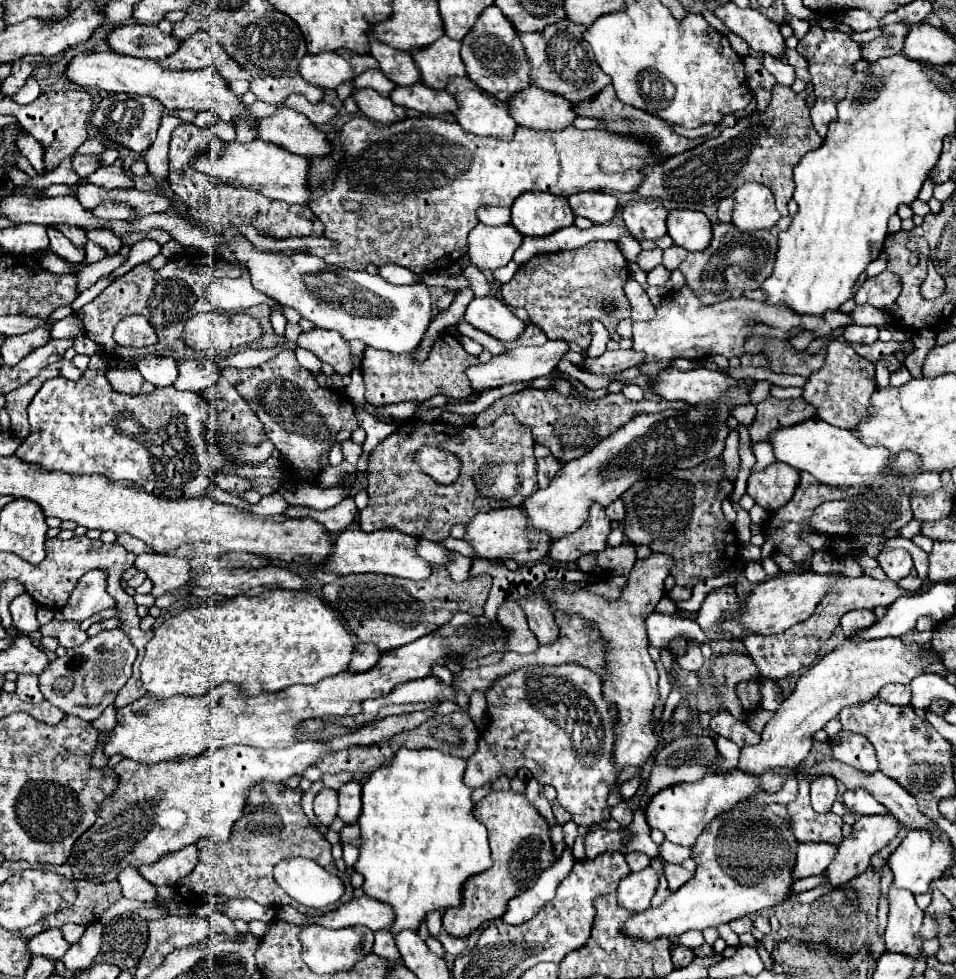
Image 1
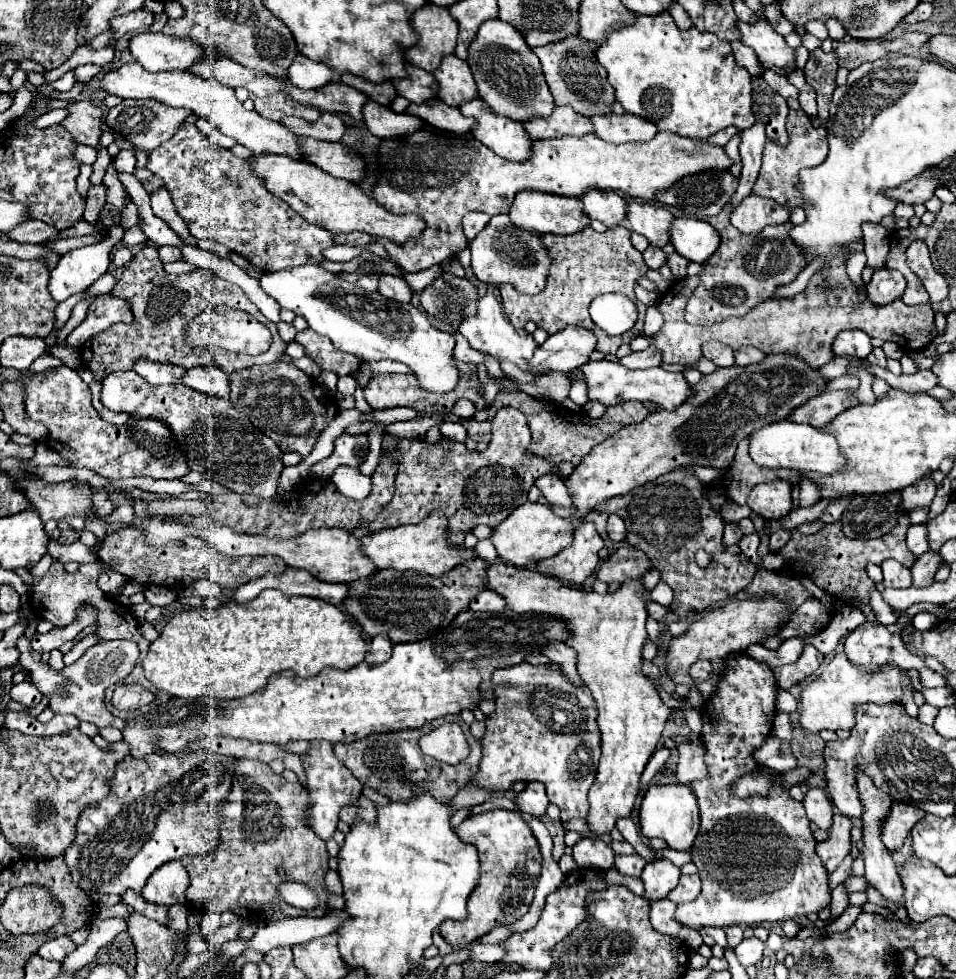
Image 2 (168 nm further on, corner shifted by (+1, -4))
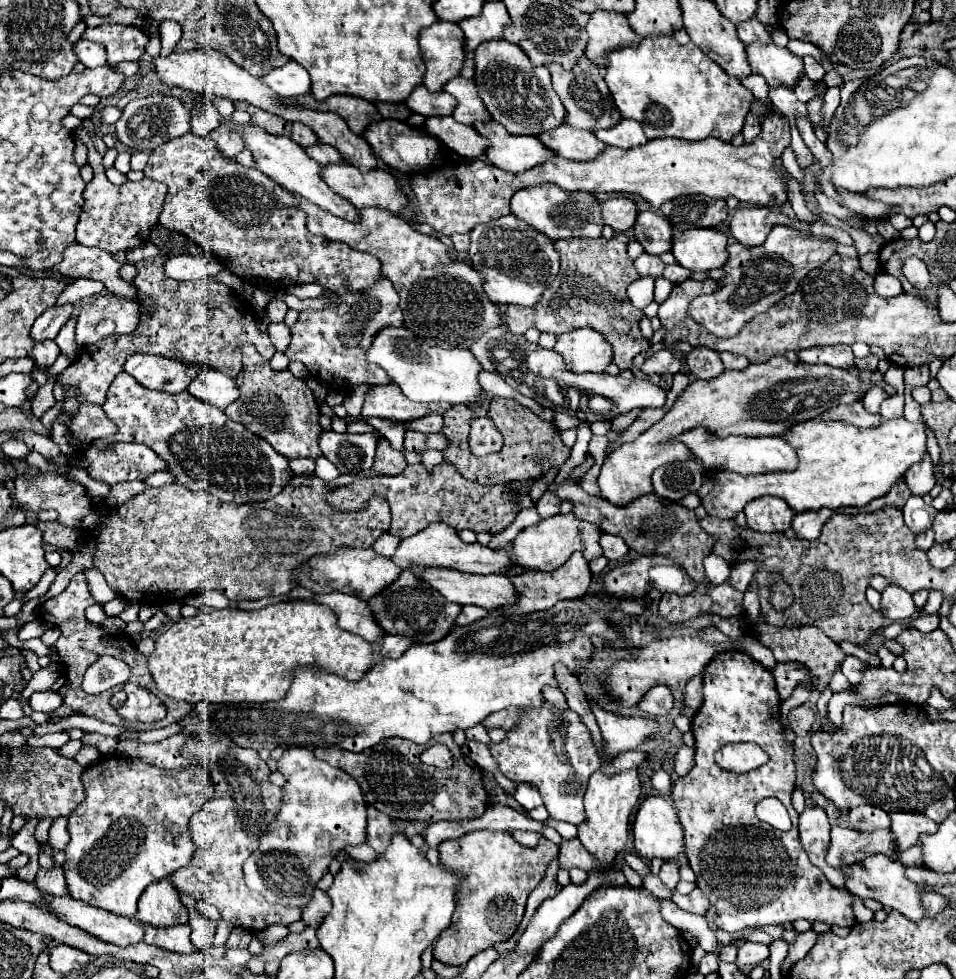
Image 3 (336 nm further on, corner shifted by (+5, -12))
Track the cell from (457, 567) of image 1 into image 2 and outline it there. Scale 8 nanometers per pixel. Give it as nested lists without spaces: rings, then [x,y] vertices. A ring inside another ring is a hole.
[[[482,591],[480,595],[474,597],[474,601],[470,601],[472,611],[488,611],[488,613],[498,613],[498,611],[506,611],[506,601],[500,599],[500,595],[496,591]]]

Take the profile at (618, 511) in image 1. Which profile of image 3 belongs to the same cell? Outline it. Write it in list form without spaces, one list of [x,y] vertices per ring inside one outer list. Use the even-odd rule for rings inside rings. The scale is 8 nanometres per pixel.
[[[608,533],[602,535],[600,545],[602,545],[602,549],[604,549],[604,557],[610,559],[610,561],[618,561],[618,559],[622,559],[624,555],[628,555],[628,551],[630,551],[628,545],[626,545],[622,539],[618,539],[616,535],[608,535]]]

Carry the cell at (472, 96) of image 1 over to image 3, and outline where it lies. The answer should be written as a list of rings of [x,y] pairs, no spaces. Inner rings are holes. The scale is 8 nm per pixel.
[[[496,121],[476,123],[476,131],[490,141],[490,149],[486,153],[488,163],[504,171],[522,173],[554,157],[554,151],[544,147],[538,137],[510,135]]]

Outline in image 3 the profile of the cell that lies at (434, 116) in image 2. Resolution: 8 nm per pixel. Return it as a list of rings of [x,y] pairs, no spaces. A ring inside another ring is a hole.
[[[430,117],[426,119],[424,131],[466,159],[478,159],[486,155],[490,147],[488,139],[476,133],[474,127],[456,123],[452,117]]]

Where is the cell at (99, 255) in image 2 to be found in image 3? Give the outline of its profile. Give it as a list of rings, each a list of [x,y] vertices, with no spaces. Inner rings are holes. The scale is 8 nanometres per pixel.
[[[64,305],[64,307],[52,307],[48,309],[44,315],[40,315],[40,319],[36,319],[36,323],[32,325],[30,337],[40,343],[46,339],[56,339],[58,331],[64,327],[64,323],[68,321],[72,313],[72,305]]]

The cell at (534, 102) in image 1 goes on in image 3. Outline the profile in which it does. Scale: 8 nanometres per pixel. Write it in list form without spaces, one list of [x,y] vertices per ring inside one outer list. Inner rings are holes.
[[[568,123],[540,135],[540,141],[556,155],[572,161],[592,161],[606,149],[606,145],[600,143],[592,131],[572,129]]]

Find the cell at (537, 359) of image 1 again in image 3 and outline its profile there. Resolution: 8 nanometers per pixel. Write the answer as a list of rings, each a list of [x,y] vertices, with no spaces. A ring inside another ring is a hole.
[[[576,329],[558,335],[554,349],[564,355],[572,371],[604,373],[606,367],[614,361],[612,345],[594,329]]]

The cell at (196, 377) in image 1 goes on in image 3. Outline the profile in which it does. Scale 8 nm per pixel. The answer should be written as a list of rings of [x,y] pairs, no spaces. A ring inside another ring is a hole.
[[[208,369],[208,371],[200,373],[200,377],[196,377],[188,385],[188,391],[194,397],[198,397],[222,411],[240,397],[236,381],[216,369]]]

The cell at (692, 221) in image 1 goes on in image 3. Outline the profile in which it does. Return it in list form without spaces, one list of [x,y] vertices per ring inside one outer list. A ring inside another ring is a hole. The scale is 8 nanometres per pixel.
[[[690,229],[674,233],[672,253],[690,271],[720,269],[728,261],[728,235],[716,229]]]

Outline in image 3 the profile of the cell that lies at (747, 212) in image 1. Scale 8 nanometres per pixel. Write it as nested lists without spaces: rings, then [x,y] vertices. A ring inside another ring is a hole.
[[[738,207],[730,221],[730,233],[738,243],[752,247],[752,245],[764,243],[770,229],[778,223],[788,223],[788,225],[794,225],[794,227],[806,229],[806,231],[810,229],[808,225],[798,223],[798,221],[782,215],[780,211],[772,211],[768,207]]]

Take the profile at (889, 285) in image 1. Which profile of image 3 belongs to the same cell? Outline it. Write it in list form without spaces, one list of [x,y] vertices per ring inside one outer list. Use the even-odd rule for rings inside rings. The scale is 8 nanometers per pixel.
[[[878,273],[874,277],[874,287],[876,287],[876,293],[880,293],[882,297],[890,299],[890,297],[896,297],[902,293],[902,285],[896,277],[888,275],[888,273]]]

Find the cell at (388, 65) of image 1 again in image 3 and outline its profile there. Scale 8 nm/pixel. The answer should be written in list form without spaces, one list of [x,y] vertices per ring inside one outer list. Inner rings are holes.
[[[418,85],[412,95],[408,97],[406,105],[414,111],[420,113],[424,117],[442,117],[442,115],[452,115],[452,111],[456,109],[456,99],[446,93],[446,91],[438,91],[438,93],[430,93],[426,87]],[[440,109],[446,109],[446,113],[440,113]]]

